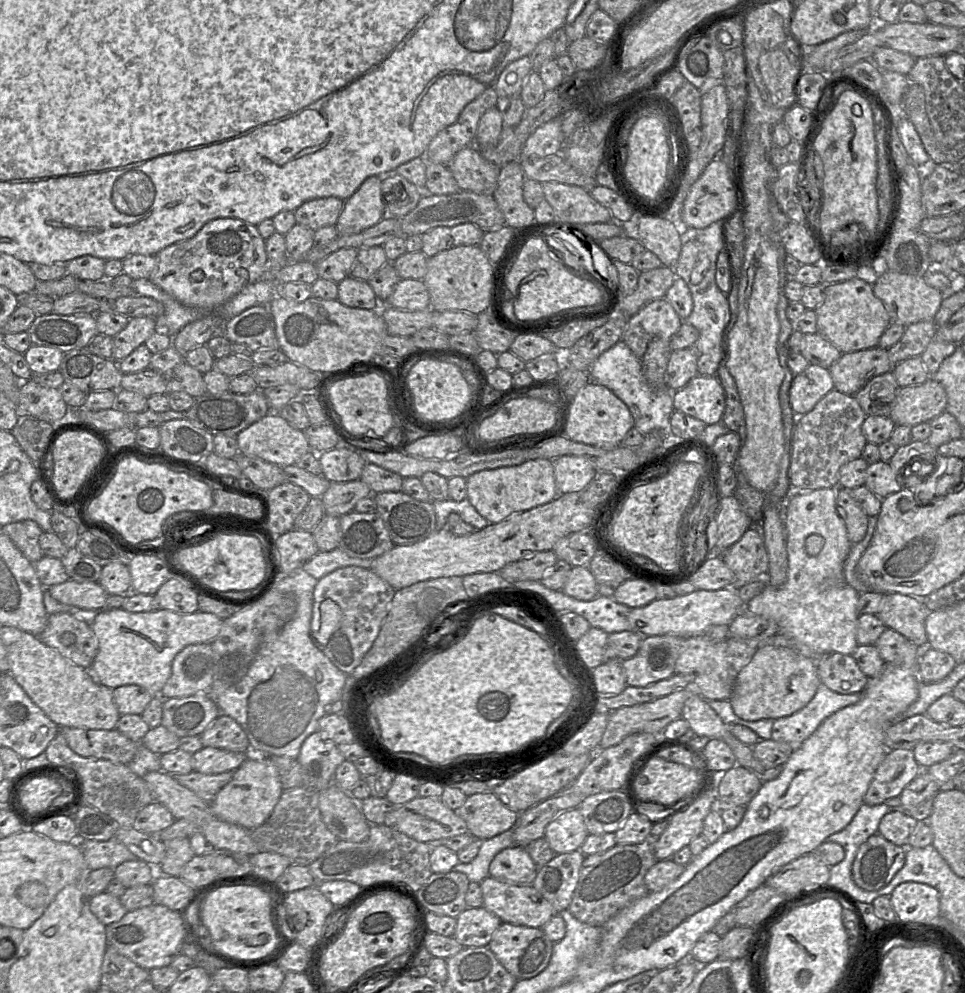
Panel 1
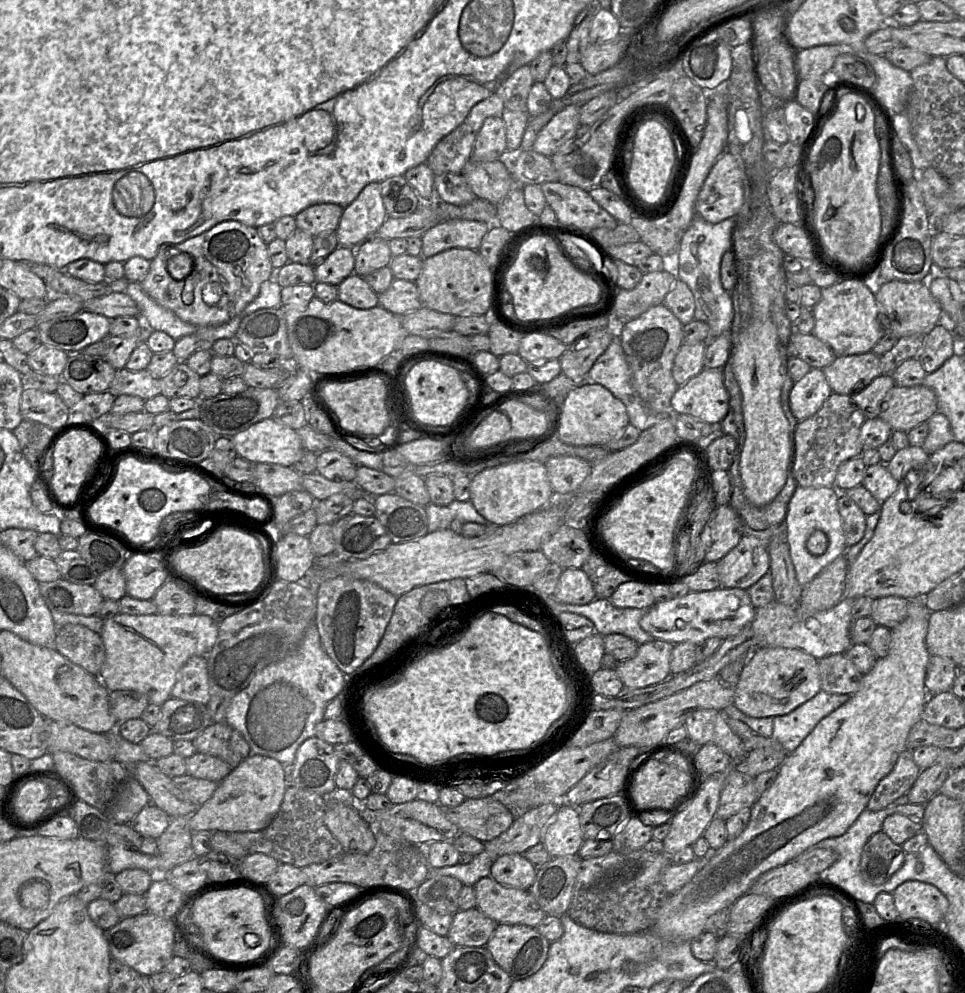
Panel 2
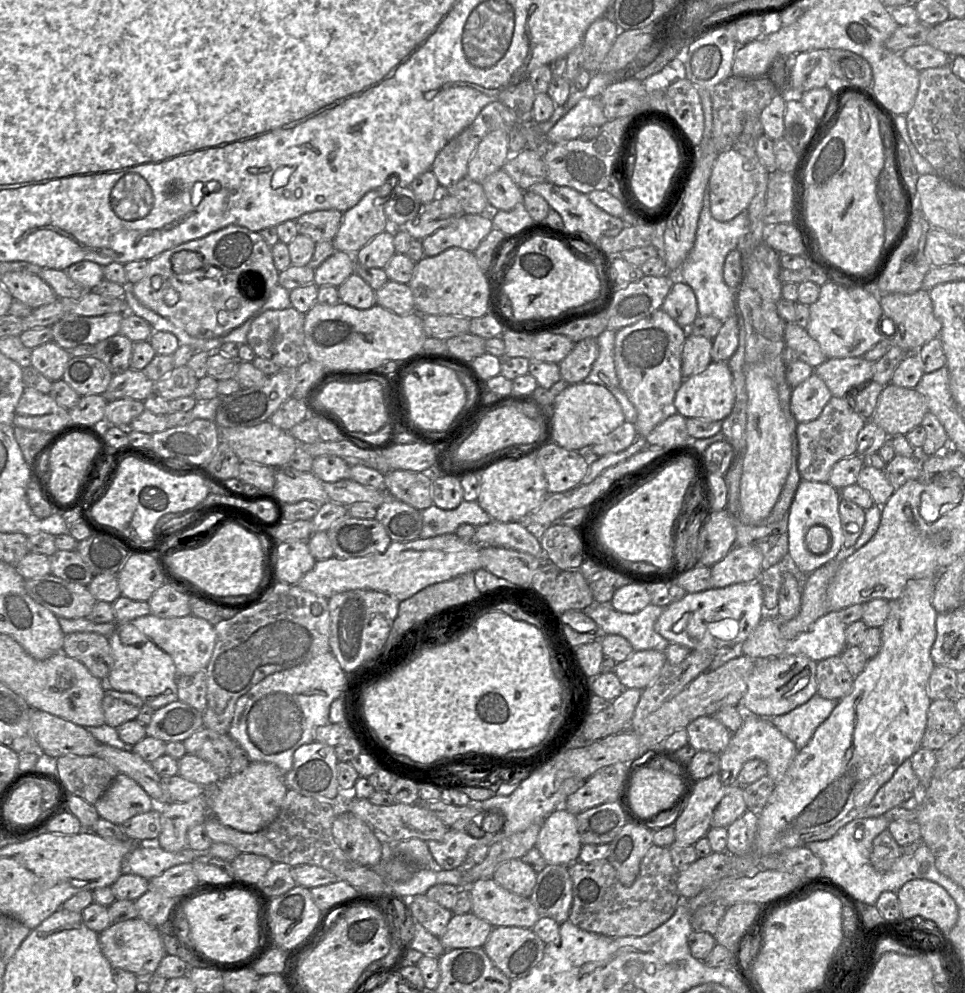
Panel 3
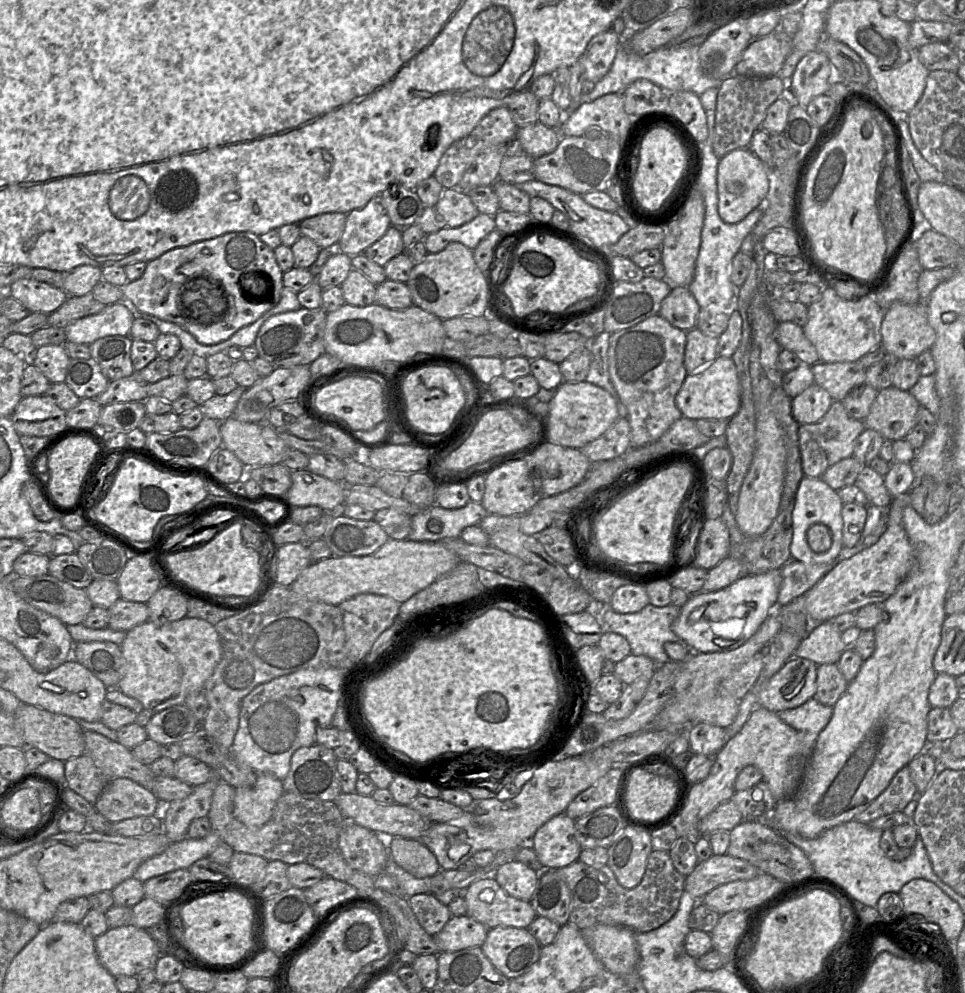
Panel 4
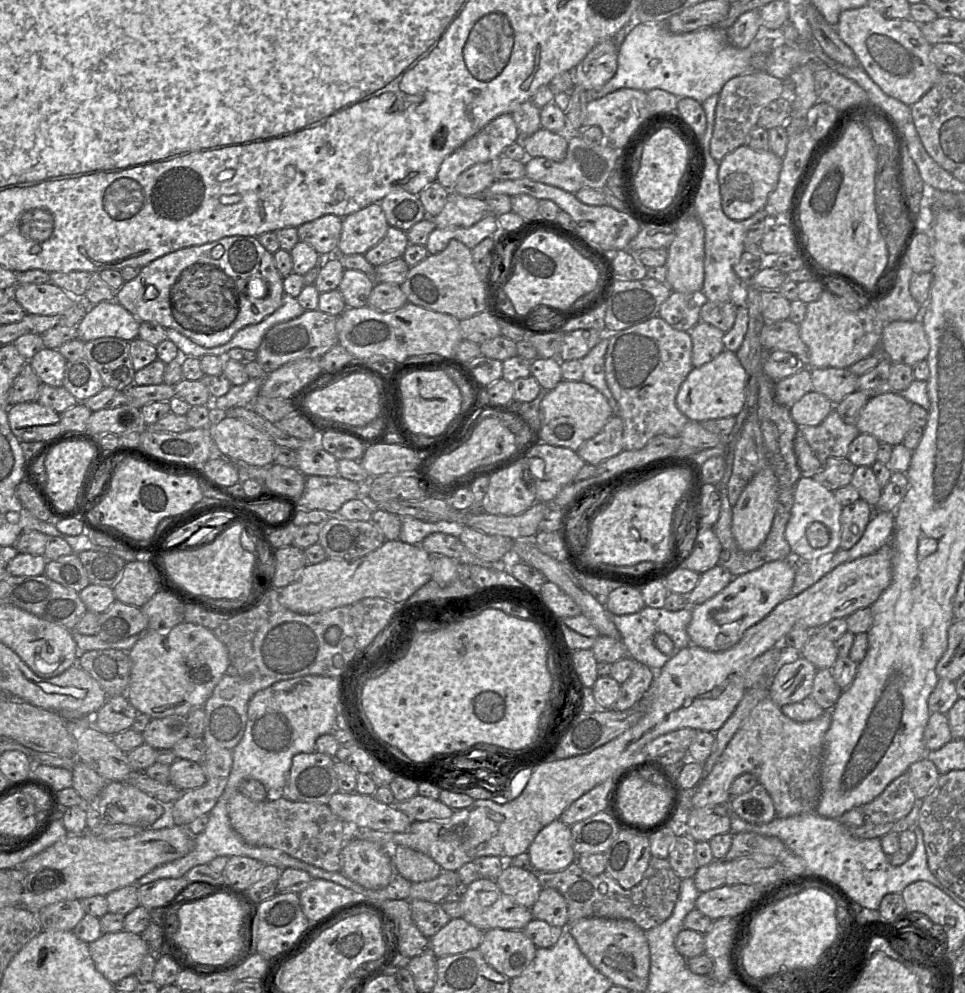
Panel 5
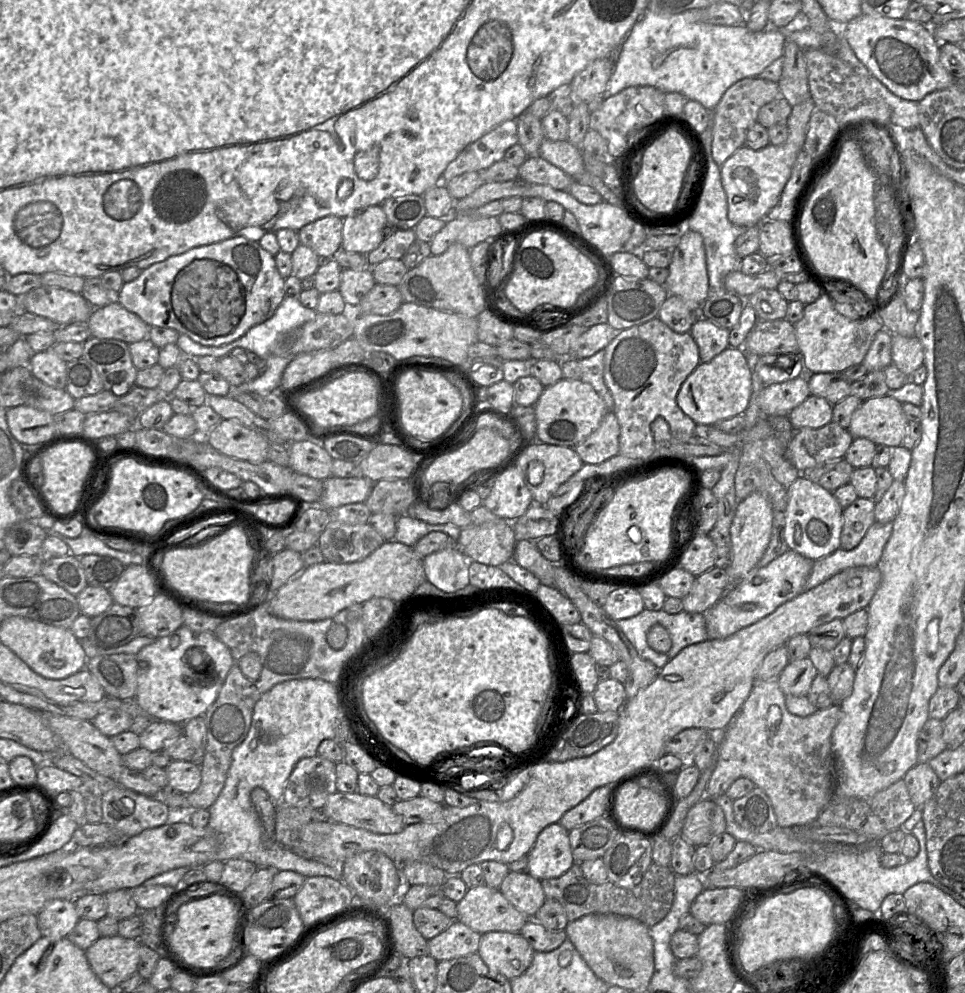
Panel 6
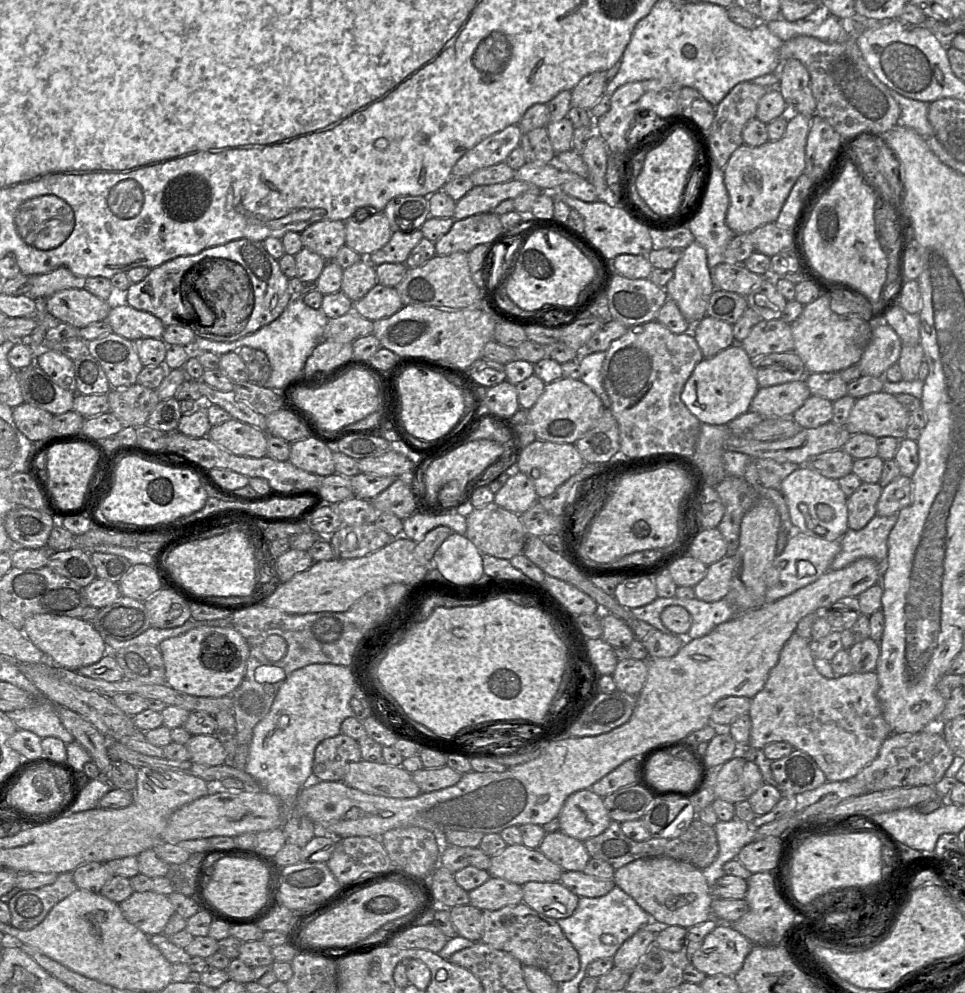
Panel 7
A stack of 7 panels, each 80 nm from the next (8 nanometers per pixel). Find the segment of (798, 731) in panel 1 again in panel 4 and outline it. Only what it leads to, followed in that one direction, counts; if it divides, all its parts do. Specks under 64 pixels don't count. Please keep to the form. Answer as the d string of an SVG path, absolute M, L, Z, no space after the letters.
M812 697L796 708L776 713L781 720L796 730L819 734L829 723L833 707L824 705Z

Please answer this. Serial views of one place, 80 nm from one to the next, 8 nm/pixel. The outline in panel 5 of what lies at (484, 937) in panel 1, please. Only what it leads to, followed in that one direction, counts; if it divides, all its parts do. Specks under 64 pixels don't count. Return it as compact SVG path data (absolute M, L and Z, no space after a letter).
M460 917L450 919L429 940L432 953L440 958L477 949L483 936L484 931Z

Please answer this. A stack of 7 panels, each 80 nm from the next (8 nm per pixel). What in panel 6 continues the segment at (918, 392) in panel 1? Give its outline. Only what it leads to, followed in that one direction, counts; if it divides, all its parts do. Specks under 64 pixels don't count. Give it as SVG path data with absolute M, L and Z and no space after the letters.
M885 395L863 401L852 414L847 429L854 438L867 438L876 445L895 448L902 444L908 425L909 421L902 409L902 403L891 396Z

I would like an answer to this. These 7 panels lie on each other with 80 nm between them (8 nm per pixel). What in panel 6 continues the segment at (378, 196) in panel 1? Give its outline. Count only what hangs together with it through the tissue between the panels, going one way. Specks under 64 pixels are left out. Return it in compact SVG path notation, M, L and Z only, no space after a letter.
M373 205L343 218L341 250L366 256L376 249L390 230L382 205Z

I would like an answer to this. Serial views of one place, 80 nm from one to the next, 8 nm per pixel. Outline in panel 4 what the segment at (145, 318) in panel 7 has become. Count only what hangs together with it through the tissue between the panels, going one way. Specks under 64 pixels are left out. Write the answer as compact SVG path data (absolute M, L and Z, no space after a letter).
M124 301L105 305L100 312L80 318L64 328L66 341L91 345L108 336L129 336L136 312Z

